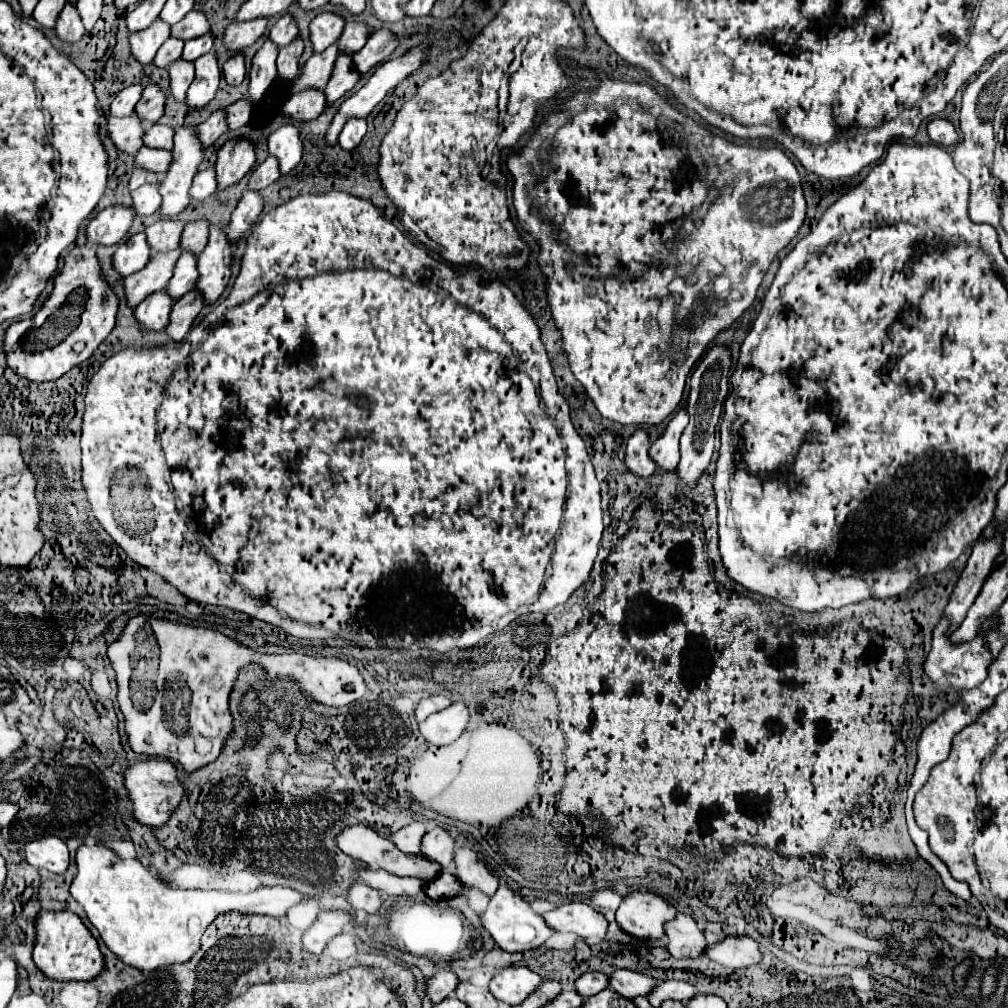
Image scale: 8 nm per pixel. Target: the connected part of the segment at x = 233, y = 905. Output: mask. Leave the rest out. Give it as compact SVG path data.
M108 843L96 845L80 845L76 851L76 877L72 881L70 893L84 907L90 923L100 931L104 943L126 963L138 967L142 971L156 971L168 967L172 963L188 961L200 945L200 937L206 925L220 913L230 909L254 911L244 907L244 903L236 901L234 895L216 893L216 891L192 891L192 889L172 889L166 881L152 873L150 867L142 865L140 859L122 859Z

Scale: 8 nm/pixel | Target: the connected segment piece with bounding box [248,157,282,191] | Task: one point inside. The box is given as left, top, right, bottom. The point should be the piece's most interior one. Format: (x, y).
(267, 172)

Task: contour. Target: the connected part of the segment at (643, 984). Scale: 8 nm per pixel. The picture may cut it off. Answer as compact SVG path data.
M620 969L616 973L610 975L610 987L628 997L628 999L634 999L638 995L648 995L650 989L654 989L658 981L650 975L642 975L642 973L636 973L636 971L628 971L628 969Z

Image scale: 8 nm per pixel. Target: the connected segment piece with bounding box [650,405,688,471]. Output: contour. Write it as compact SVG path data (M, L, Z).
M684 405L670 419L670 423L664 429L664 433L652 443L650 457L658 463L658 467L664 467L668 471L676 469L678 459L680 459L680 453L678 453L680 435L682 435L682 429L686 429L686 421L688 421L688 413L686 413L686 405Z

